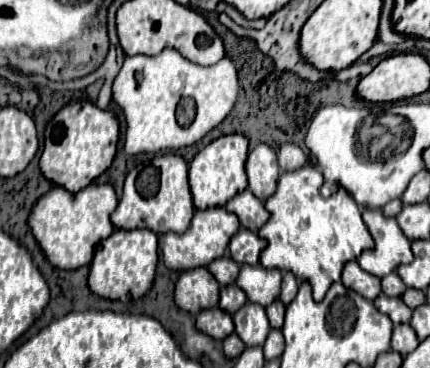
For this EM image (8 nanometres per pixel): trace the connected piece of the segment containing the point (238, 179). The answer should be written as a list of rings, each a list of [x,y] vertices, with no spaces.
[[[229,134],[213,140],[207,144],[189,164],[189,184],[193,194],[193,204],[197,210],[213,208],[213,206],[225,206],[227,200],[231,200],[235,194],[243,192],[247,188],[247,176],[245,176],[245,160],[247,160],[247,138],[241,134]]]

